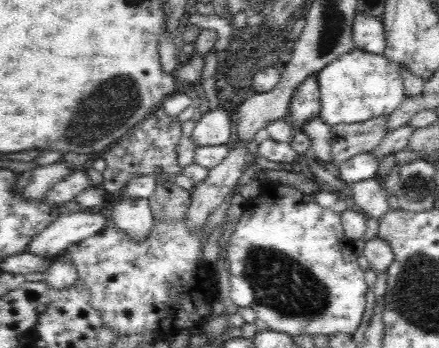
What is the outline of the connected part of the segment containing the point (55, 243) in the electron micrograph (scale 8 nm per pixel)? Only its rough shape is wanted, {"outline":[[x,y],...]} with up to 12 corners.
{"outline":[[90,210],[60,216],[24,251],[52,260],[98,234],[105,221]]}

